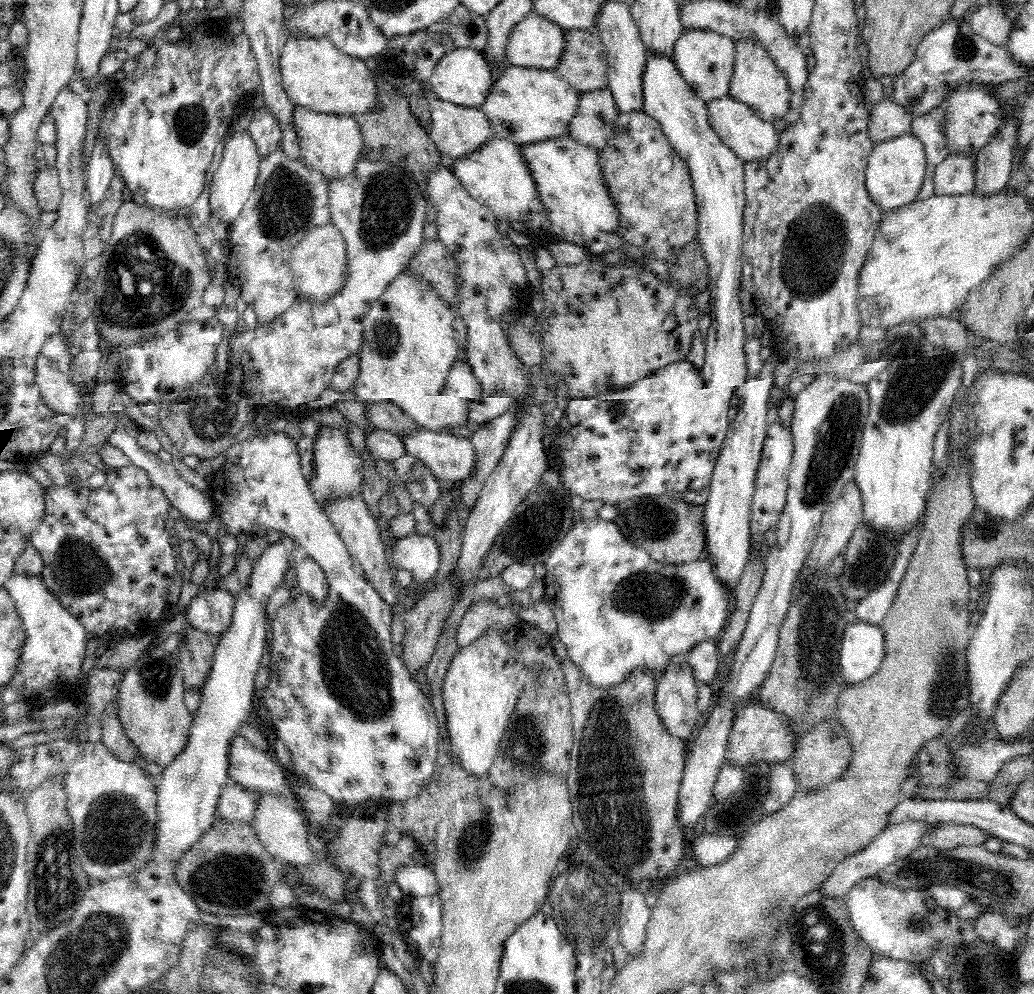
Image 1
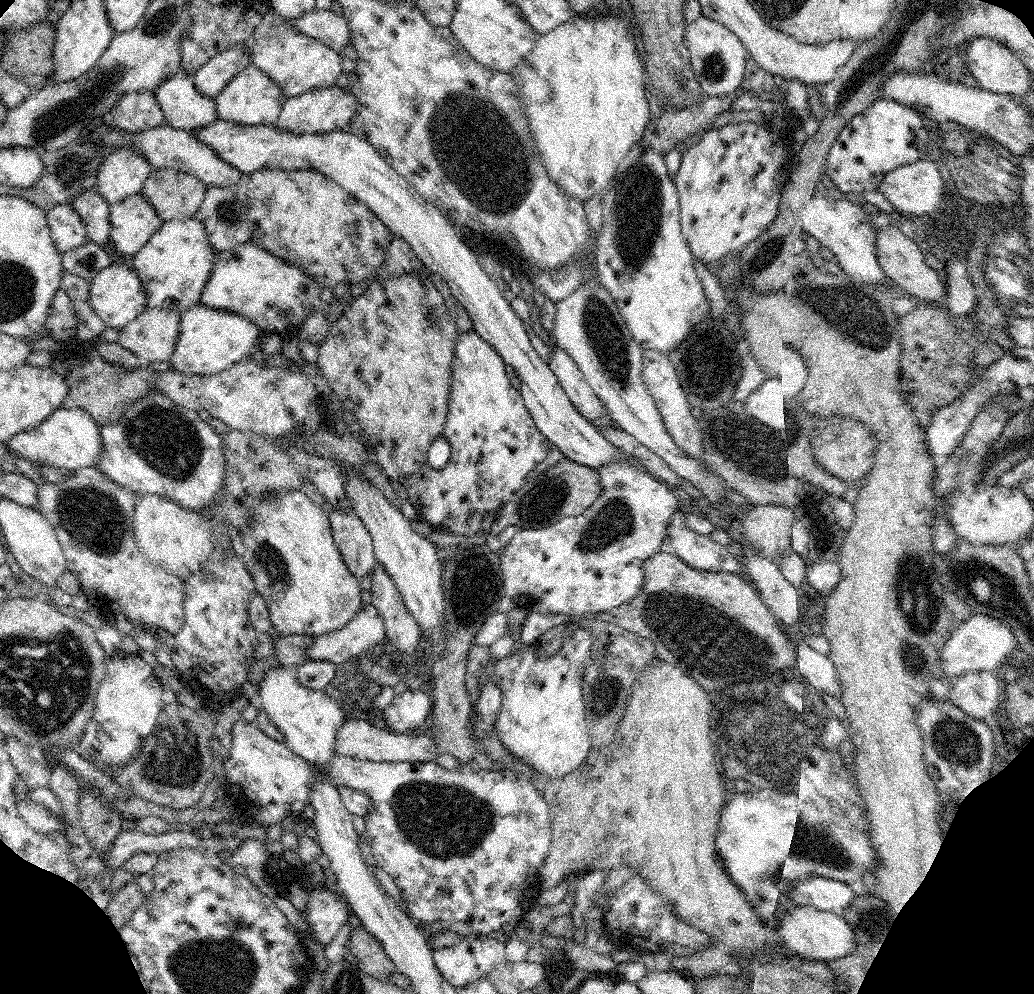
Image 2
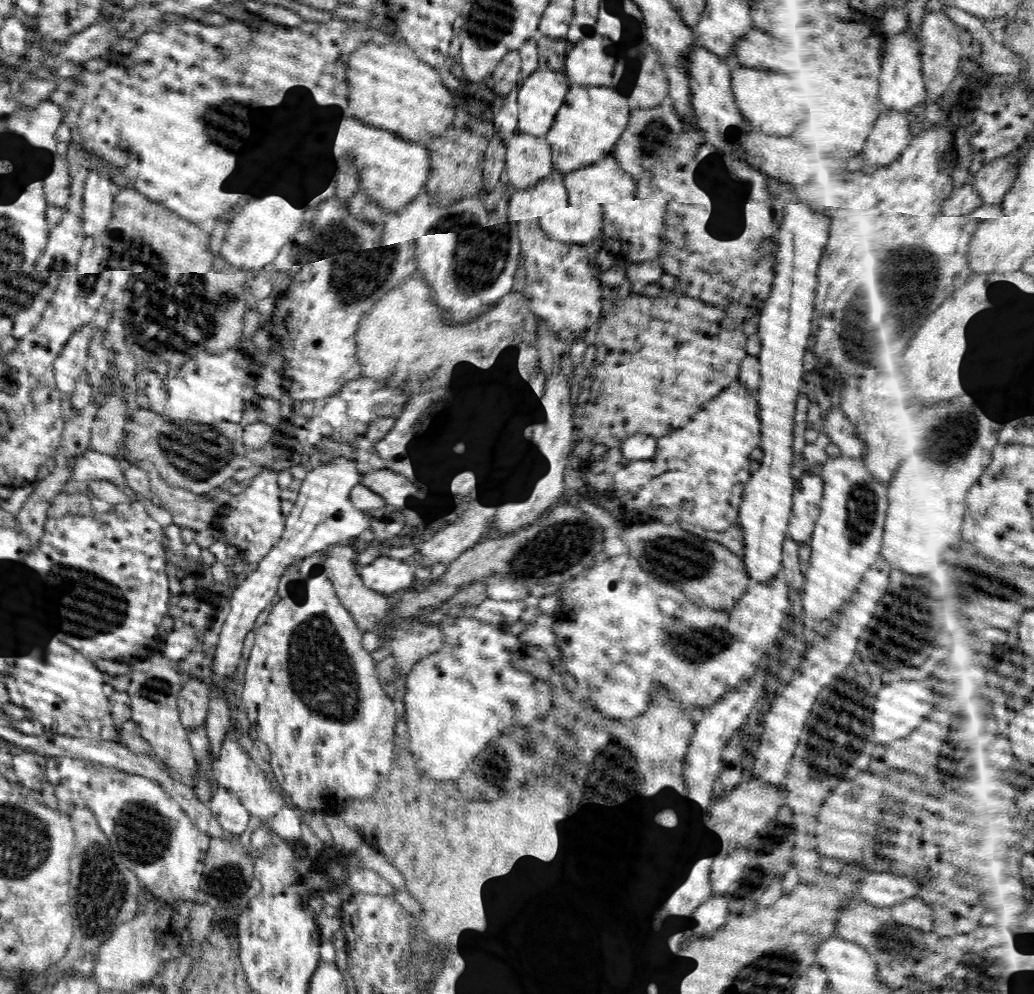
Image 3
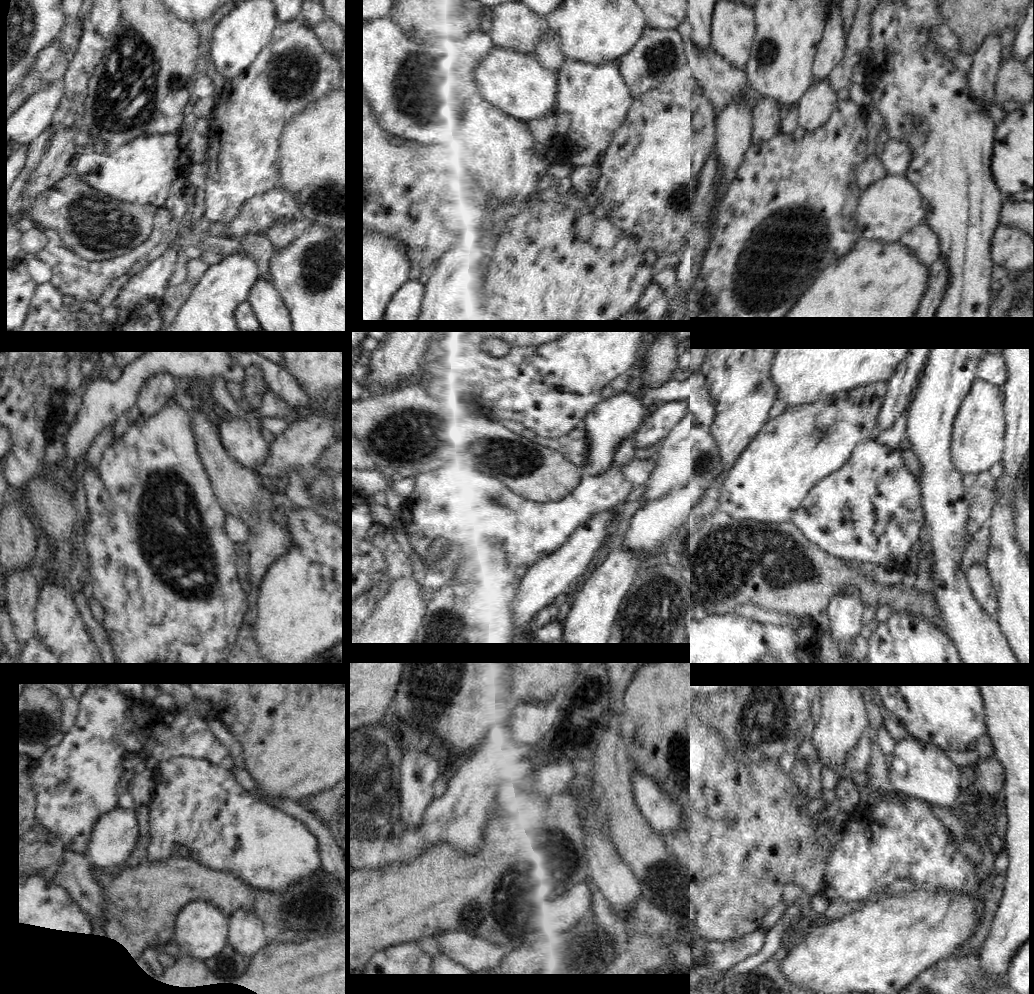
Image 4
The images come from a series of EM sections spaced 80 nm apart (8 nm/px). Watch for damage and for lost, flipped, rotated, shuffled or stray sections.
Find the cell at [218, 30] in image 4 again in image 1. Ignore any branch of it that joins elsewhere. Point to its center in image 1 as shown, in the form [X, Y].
[238, 174]

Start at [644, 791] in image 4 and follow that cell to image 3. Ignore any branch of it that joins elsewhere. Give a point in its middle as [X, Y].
[885, 889]

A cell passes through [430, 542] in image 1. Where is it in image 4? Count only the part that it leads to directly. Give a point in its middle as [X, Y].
[242, 440]

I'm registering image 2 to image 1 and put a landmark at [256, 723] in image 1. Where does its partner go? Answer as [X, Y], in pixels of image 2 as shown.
[430, 933]

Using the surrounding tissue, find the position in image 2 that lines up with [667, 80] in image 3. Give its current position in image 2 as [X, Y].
[191, 173]

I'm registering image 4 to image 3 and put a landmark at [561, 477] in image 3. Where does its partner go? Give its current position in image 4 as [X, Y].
[420, 361]

